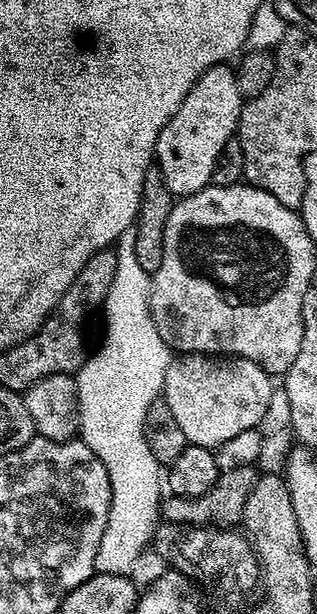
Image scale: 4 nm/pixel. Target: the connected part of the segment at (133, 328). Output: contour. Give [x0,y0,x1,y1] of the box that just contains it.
[75,231,174,576]

